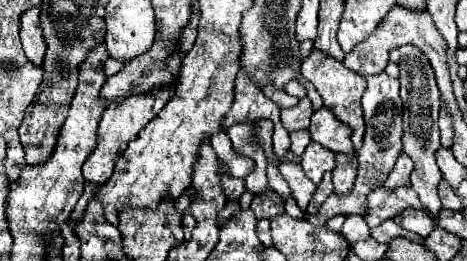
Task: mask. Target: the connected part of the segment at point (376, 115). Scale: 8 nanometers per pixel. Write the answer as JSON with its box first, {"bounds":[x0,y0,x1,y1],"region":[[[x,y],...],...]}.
{"bounds":[307,71,403,225],"region":[[[385,71],[373,77],[367,77],[367,91],[363,95],[363,113],[365,113],[365,123],[367,123],[367,131],[365,131],[365,139],[363,139],[363,147],[357,151],[357,161],[359,161],[359,169],[357,169],[357,179],[353,189],[347,195],[335,195],[331,193],[327,203],[323,203],[323,207],[319,209],[317,215],[307,217],[311,223],[315,225],[325,225],[335,213],[343,213],[345,215],[358,214],[365,207],[365,197],[383,185],[383,181],[387,179],[389,171],[393,169],[399,153],[401,153],[401,135],[403,135],[403,103],[399,97],[399,79],[389,77]]]}

